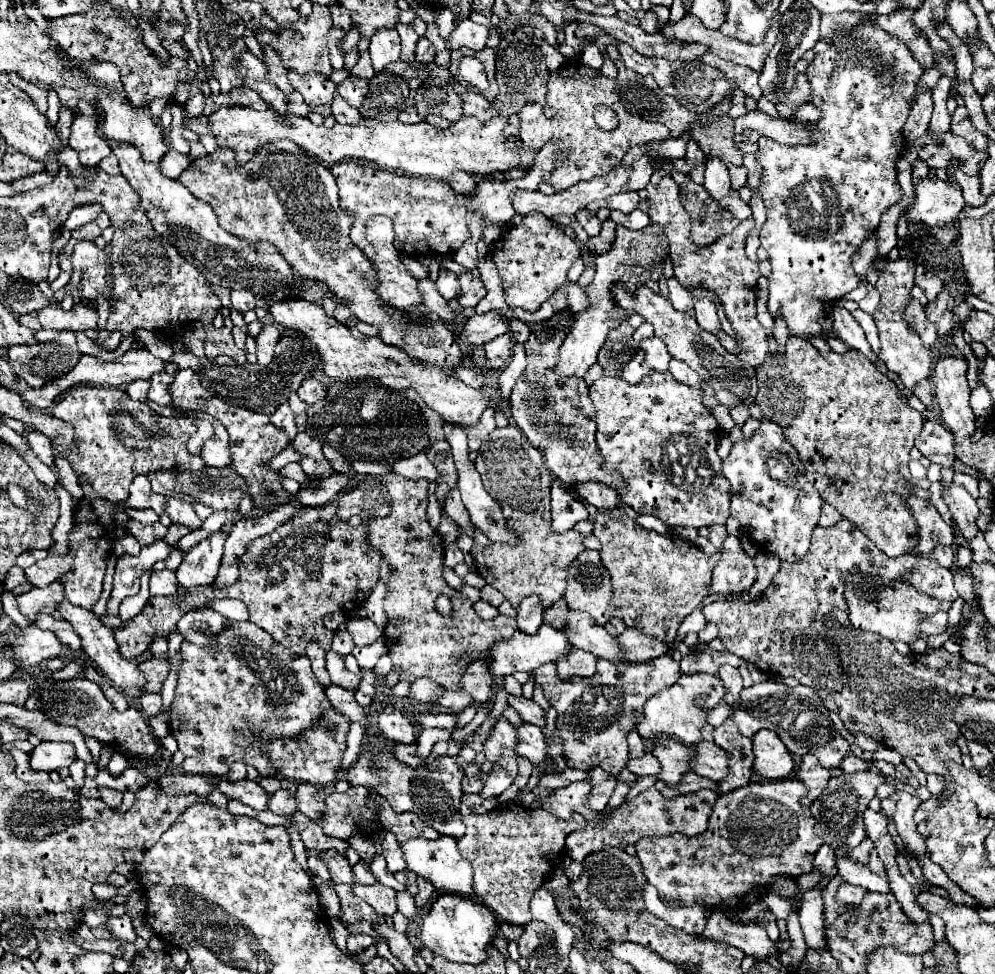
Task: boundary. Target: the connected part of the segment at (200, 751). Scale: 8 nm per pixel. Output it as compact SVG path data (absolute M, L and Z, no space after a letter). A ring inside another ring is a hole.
M230 622L230 628L226 628L226 632L222 636L218 636L218 648L220 652L218 654L212 654L212 652L206 652L206 648L198 648L196 644L190 644L190 642L184 642L182 644L182 664L180 664L180 670L178 670L178 680L176 680L176 696L174 696L174 702L172 702L172 708L170 708L170 734L176 738L178 742L178 748L180 752L184 754L184 772L188 774L194 774L194 772L228 772L230 764L232 762L246 762L250 766L254 766L260 776L276 776L278 768L274 768L274 764L270 762L270 754L268 750L264 748L264 744L270 744L274 738L296 738L300 734L304 734L306 730L310 730L318 720L320 720L320 714L326 712L326 708L330 708L330 700L326 698L324 694L324 686L316 680L312 668L310 668L310 660L306 656L300 656L300 654L294 654L292 650L284 648L282 644L278 644L266 630L258 628L256 624L252 622ZM240 732L246 740L248 740L248 746L242 748L234 742L234 734Z

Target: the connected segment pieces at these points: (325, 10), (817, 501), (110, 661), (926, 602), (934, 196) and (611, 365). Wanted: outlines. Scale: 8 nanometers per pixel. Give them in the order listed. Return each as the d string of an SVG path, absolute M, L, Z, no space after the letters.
M314 6L314 12L306 18L300 18L298 22L294 22L290 26L290 30L282 30L280 34L272 34L266 30L256 32L256 40L258 44L268 44L272 48L276 48L276 52L280 54L282 62L286 68L296 70L298 74L322 74L326 78L332 76L332 66L328 60L328 30L332 26L332 18L330 18L330 8L328 6Z
M764 420L752 438L736 442L732 446L730 456L722 462L722 472L730 482L732 518L736 518L742 524L748 538L752 542L756 542L762 552L776 554L784 562L798 562L800 558L804 558L804 554L810 546L812 530L818 524L822 498L818 496L816 488L804 478L802 462L798 460L798 454L794 452L792 444L786 440L786 436L782 436L782 430L774 422Z
M62 600L62 602L58 604L58 610L60 610L60 614L64 616L64 620L68 620L68 622L74 626L76 634L82 638L84 652L98 664L98 668L104 672L104 676L106 676L108 680L112 680L118 688L122 688L122 692L128 694L130 698L138 698L138 696L140 696L140 688L146 684L144 674L138 670L138 666L136 666L134 662L130 662L130 660L126 660L126 658L120 656L118 644L116 644L116 640L114 640L112 630L106 628L106 626L102 624L102 620L100 620L92 610L86 610L86 608L82 608L82 606L76 606L76 604L68 602L68 600Z
M852 572L844 578L846 586L846 604L850 612L850 622L858 630L870 630L876 632L888 640L902 640L910 644L918 638L916 620L922 620L924 616L930 616L938 610L950 610L950 602L936 600L932 596L926 596L918 592L910 582L892 582L888 586L882 586L882 580L872 574L860 574Z
M924 178L916 184L916 204L908 210L908 220L922 220L928 226L944 226L946 222L954 222L964 208L964 198L962 198L962 188L956 184L956 180L938 180L938 178Z
M620 322L606 338L600 354L598 364L604 368L606 376L618 376L622 370L622 364L630 360L630 356L638 350L638 344L632 340L634 328L626 322Z

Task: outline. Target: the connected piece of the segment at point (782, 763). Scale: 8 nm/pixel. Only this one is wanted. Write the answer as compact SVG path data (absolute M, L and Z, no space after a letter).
M770 730L756 732L752 736L754 750L754 772L764 780L782 780L794 772L794 760L778 734Z

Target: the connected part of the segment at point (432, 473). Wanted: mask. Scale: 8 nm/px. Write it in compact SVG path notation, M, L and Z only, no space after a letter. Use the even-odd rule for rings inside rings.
M424 452L412 456L412 458L404 458L404 460L396 460L394 464L390 464L390 472L400 474L404 478L426 478L426 480L436 480L438 472L434 468L434 464L426 458Z

